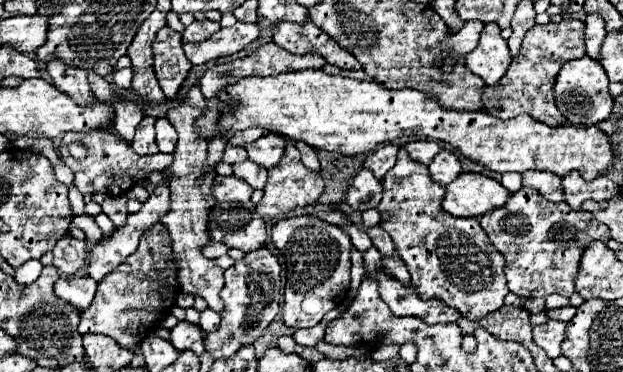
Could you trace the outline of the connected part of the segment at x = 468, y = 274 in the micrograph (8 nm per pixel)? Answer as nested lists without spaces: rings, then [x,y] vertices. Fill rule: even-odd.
[[[400,146],[396,166],[384,176],[384,196],[376,210],[382,216],[382,228],[392,236],[396,252],[412,274],[418,294],[424,300],[440,298],[460,310],[464,318],[478,322],[486,314],[502,308],[510,292],[502,272],[504,256],[494,250],[478,220],[474,224],[470,224],[472,220],[460,222],[442,210],[444,194],[446,186],[432,180],[428,166],[412,162],[404,154],[404,146]]]

